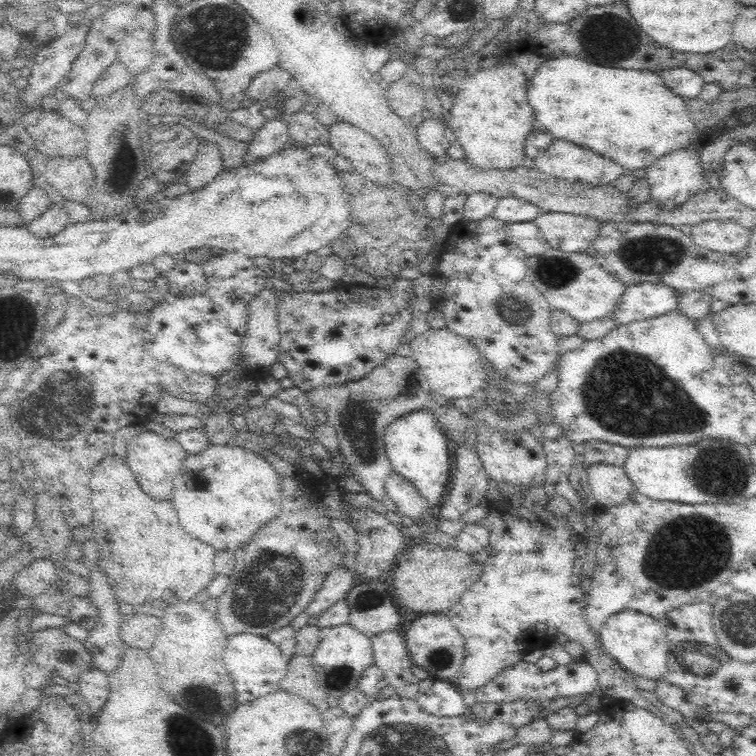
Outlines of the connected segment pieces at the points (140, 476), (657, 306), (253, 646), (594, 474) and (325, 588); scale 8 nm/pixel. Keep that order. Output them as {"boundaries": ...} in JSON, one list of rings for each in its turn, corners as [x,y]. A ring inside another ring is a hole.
{"boundaries":[[[[143,429],[141,433],[130,437],[125,446],[125,454],[128,456],[126,464],[134,472],[142,490],[150,498],[168,498],[172,494],[172,488],[174,488],[172,478],[180,472],[180,468],[184,464],[184,458],[188,455],[181,450],[180,444],[175,442],[171,436],[159,436],[154,432]]],[[[640,283],[625,288],[610,318],[616,326],[661,316],[679,307],[679,293],[664,283]]],[[[242,632],[238,636],[232,636],[228,640],[228,646],[224,650],[224,664],[234,680],[236,688],[236,700],[238,704],[252,702],[260,696],[266,696],[268,692],[276,692],[278,684],[287,674],[288,658],[284,657],[280,649],[266,636],[255,635],[250,632]]],[[[598,463],[586,466],[586,470],[596,506],[624,504],[633,491],[632,483],[620,465]]],[[[340,565],[332,574],[328,574],[326,582],[322,584],[320,590],[315,594],[314,600],[305,610],[306,614],[310,617],[320,618],[321,614],[332,605],[344,599],[358,580],[346,567]]]]}

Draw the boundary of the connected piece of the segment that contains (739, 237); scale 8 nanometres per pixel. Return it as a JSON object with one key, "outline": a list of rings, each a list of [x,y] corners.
{"outline":[[[704,220],[688,232],[696,246],[717,253],[734,254],[746,250],[753,230],[728,220]]]}

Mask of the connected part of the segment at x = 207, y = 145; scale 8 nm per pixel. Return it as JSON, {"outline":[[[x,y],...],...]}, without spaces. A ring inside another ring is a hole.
{"outline":[[[201,141],[198,152],[184,176],[184,182],[190,191],[200,190],[224,170],[217,145],[212,141]]]}

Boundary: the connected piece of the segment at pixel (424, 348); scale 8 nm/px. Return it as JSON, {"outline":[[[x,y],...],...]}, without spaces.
{"outline":[[[447,328],[428,330],[410,342],[410,357],[418,364],[432,390],[450,398],[446,403],[458,403],[460,398],[473,399],[483,388],[483,382],[491,371],[477,348],[466,338],[452,333]]]}

